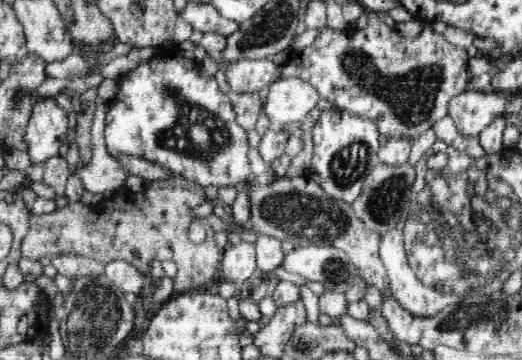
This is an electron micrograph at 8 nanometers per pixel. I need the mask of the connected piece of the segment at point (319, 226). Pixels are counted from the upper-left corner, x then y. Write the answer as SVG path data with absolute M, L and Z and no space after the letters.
M307 175L297 176L293 178L287 178L286 176L276 178L271 183L265 179L259 179L257 183L252 185L251 195L251 217L253 225L256 227L256 234L270 235L276 237L281 242L292 242L295 248L317 247L318 249L324 249L329 245L336 245L344 251L350 253L350 261L360 269L360 275L366 279L366 283L370 283L370 286L376 285L378 289L389 286L388 277L386 277L386 269L383 262L380 259L379 248L383 239L383 235L376 233L366 228L366 225L358 220L354 209L349 203L330 197L319 183L307 177Z

